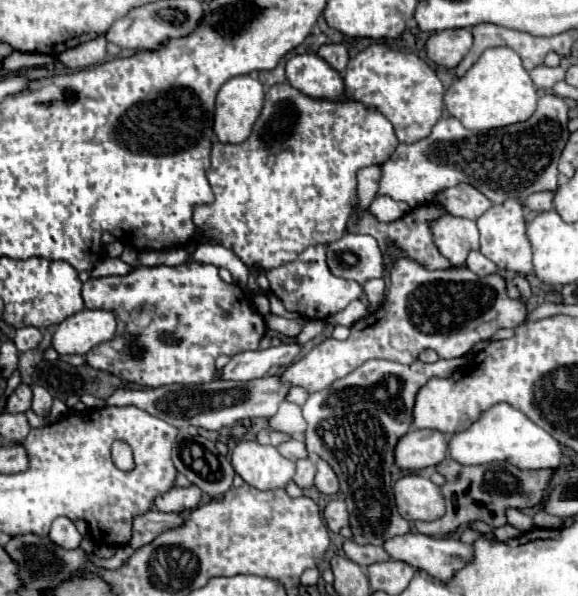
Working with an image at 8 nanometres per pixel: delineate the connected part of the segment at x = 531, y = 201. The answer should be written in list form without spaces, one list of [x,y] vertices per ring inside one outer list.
[[[555,191],[533,193],[525,199],[525,205],[533,211],[549,211],[549,209],[553,209],[553,195],[555,195]]]

